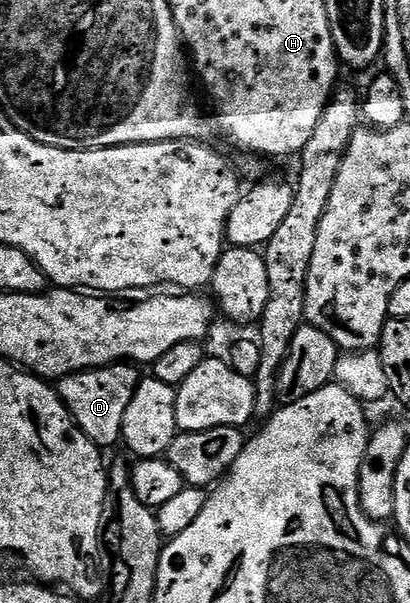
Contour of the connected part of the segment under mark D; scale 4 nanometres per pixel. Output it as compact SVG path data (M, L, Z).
M120 362L105 368L87 368L58 381L57 391L63 405L77 422L79 429L101 450L108 450L123 438L125 409L133 402L133 394L141 379L140 369L130 362Z

